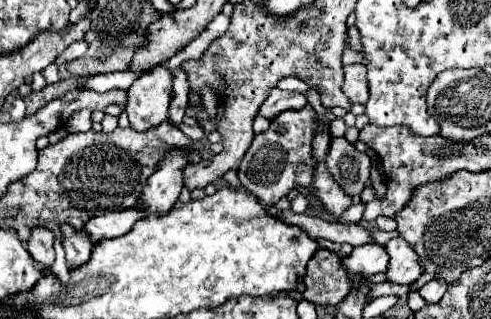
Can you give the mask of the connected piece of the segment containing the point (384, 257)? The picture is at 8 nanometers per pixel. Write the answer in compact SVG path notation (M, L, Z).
M366 244L366 246L354 248L352 254L342 260L342 266L352 276L356 276L356 274L372 276L372 274L378 274L378 272L386 272L388 270L388 258L390 256L384 250L384 246Z

